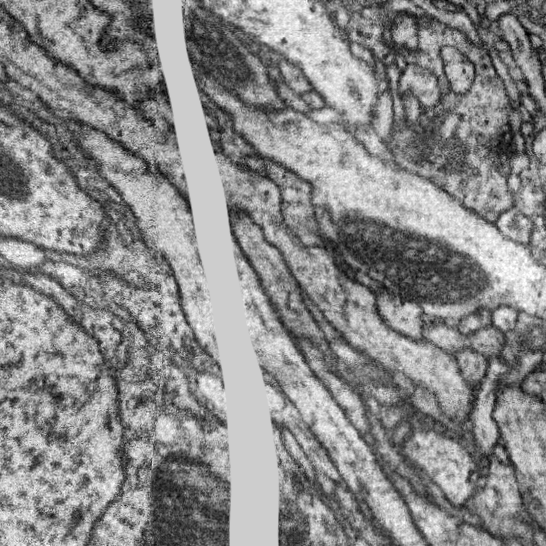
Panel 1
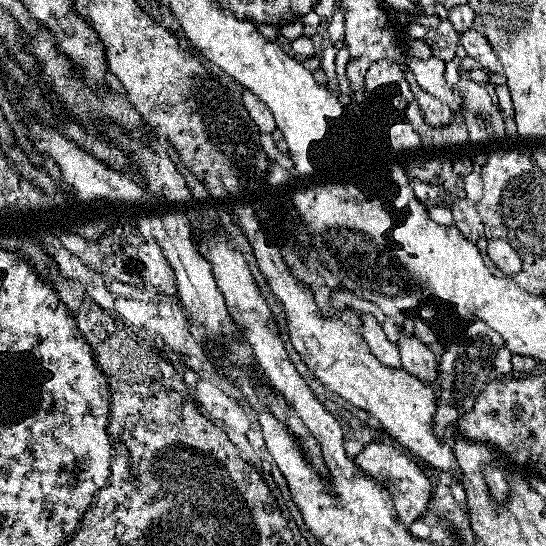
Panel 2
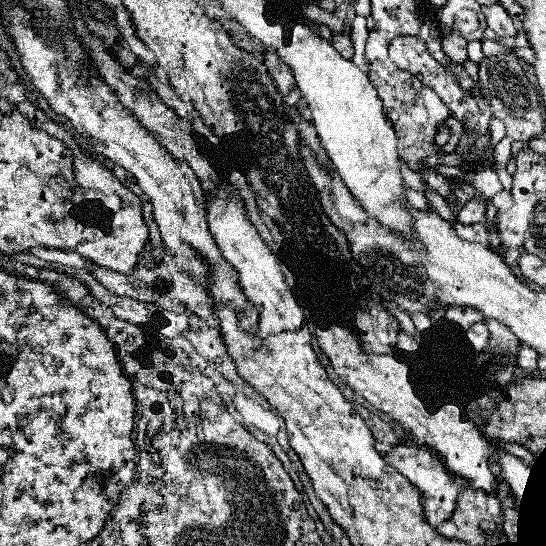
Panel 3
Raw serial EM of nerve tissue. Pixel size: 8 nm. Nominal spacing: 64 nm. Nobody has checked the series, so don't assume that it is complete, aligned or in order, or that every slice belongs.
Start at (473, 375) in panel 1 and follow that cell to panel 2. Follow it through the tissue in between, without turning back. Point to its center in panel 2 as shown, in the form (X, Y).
(417, 358)

